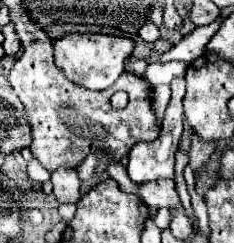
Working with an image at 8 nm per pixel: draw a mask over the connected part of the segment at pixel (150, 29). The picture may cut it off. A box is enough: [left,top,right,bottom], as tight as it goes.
[139,21,159,43]

